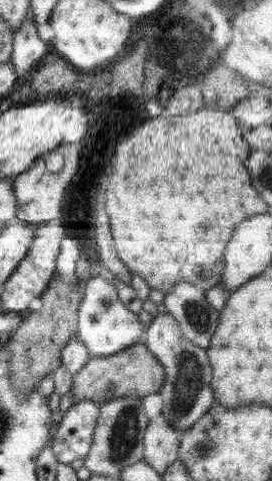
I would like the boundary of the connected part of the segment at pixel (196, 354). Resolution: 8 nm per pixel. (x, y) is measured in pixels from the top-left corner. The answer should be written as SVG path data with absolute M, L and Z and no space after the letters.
M159 312L154 316L144 336L142 342L164 367L163 386L158 391L163 399L161 416L165 416L172 423L173 429L183 435L201 416L206 415L206 411L216 401L211 388L213 377L208 355L202 347L193 345L183 335L178 321L167 312Z

